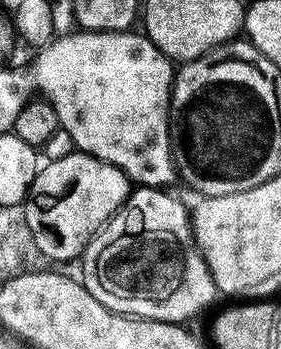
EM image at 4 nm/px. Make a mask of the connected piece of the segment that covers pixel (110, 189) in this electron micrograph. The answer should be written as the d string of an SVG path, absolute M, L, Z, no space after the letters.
M76 150L68 154L68 158L43 163L38 169L38 177L32 182L30 195L24 201L28 226L36 238L39 253L50 260L74 260L78 255L81 257L91 247L102 227L114 219L131 191L132 181L125 172L88 152Z

